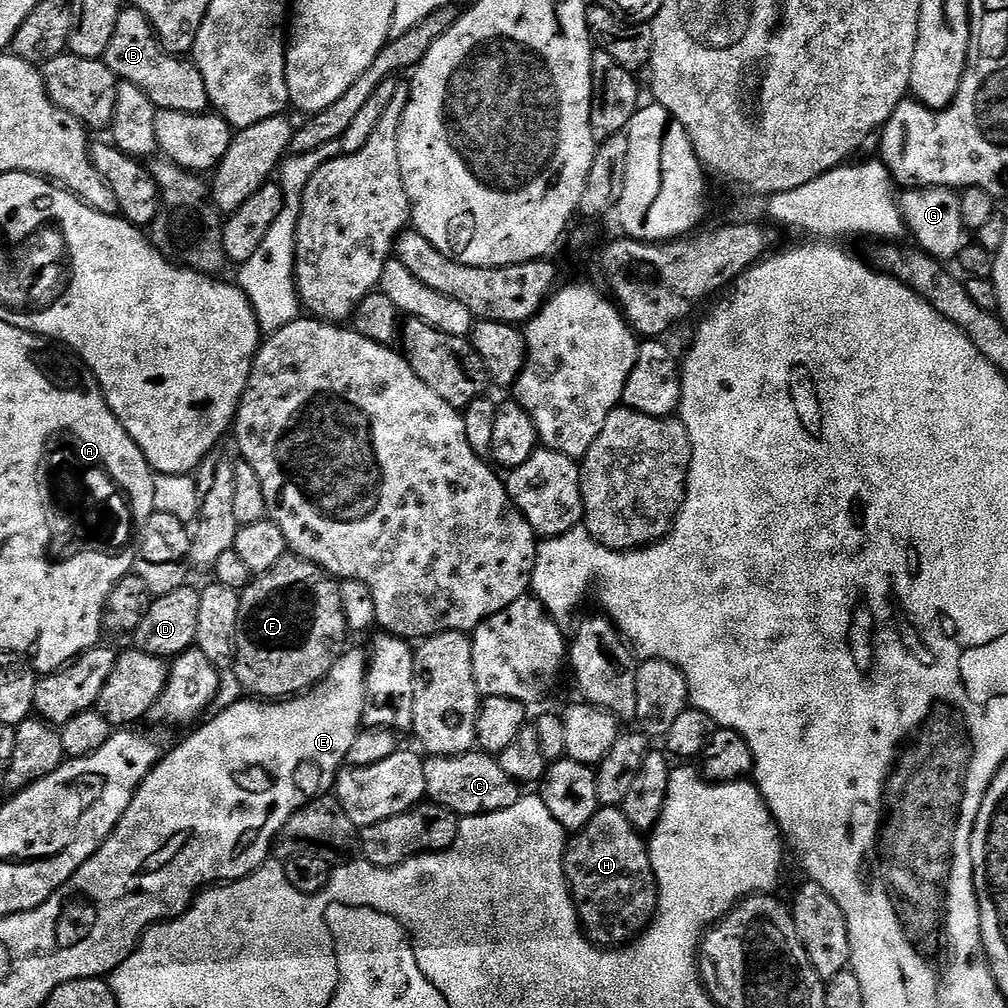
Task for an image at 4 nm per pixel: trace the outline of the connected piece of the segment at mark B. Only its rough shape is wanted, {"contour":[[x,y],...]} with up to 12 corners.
{"contour":[[137,8],[102,59],[157,109],[209,111],[191,59],[165,52]]}

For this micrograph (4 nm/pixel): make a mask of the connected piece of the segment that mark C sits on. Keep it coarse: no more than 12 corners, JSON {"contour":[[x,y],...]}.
{"contour":[[479,750],[425,759],[427,799],[460,818],[514,806],[521,785]]}

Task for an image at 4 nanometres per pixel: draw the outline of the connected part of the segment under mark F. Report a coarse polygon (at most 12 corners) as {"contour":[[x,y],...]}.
{"contour":[[296,558],[240,592],[237,682],[291,698],[346,628],[327,575]]}

